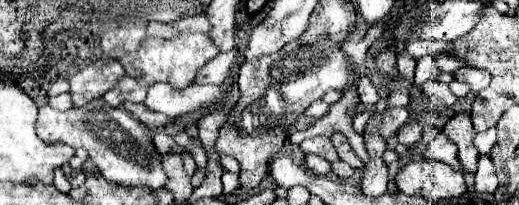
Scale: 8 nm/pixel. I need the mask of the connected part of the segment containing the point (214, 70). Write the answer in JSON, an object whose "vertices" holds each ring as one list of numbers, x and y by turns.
{"vertices":[[236,49,216,55,204,69,200,69,196,83,224,83,230,77,236,61,238,61]]}

